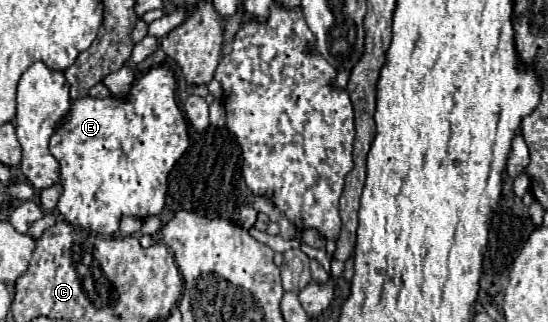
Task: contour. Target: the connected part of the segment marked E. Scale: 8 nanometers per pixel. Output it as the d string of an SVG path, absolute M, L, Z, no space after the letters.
M154 67L134 81L126 99L84 97L72 103L66 113L66 123L58 127L50 139L50 153L60 163L60 183L64 187L58 211L70 225L112 237L118 233L122 217L130 215L146 219L164 209L168 173L188 149L188 125L174 99L174 91L176 81L172 71L166 67Z

